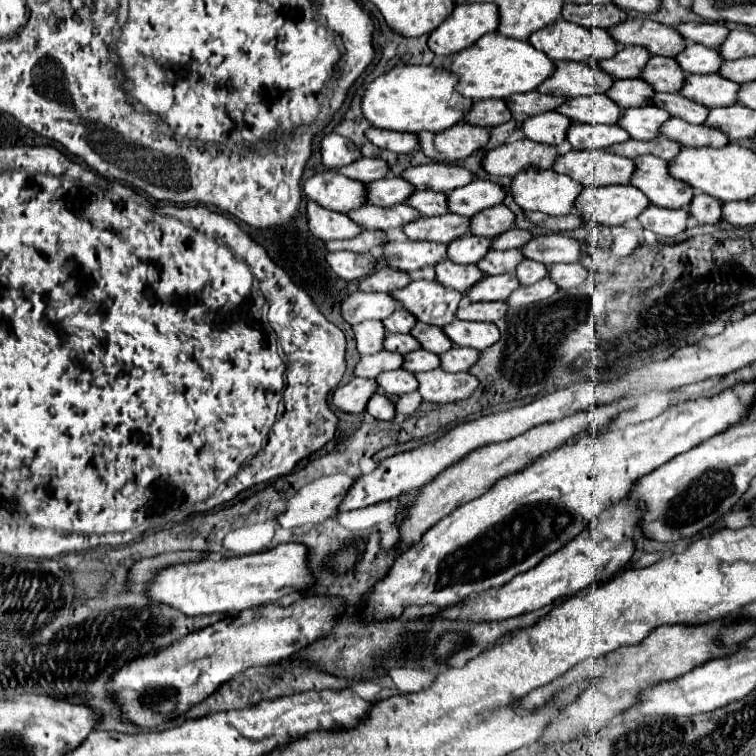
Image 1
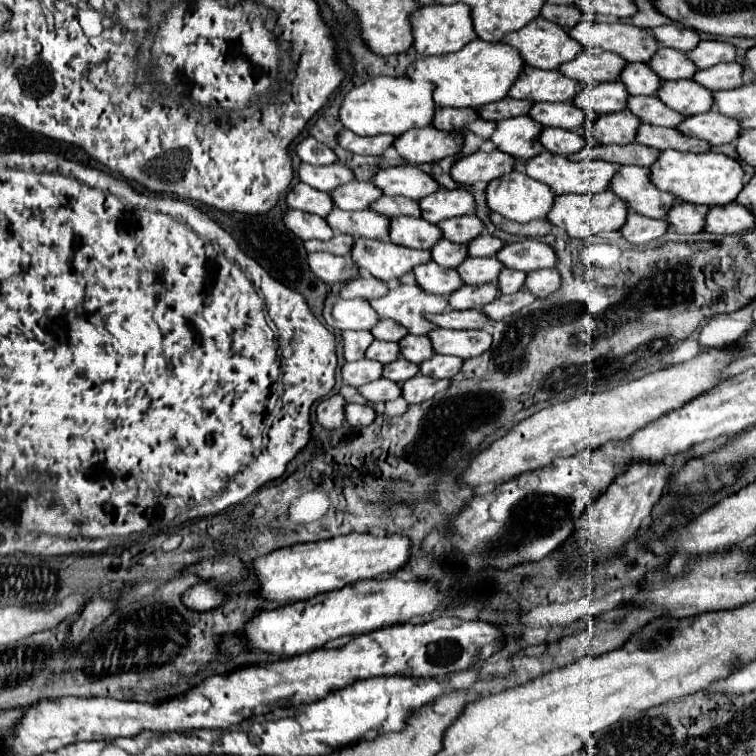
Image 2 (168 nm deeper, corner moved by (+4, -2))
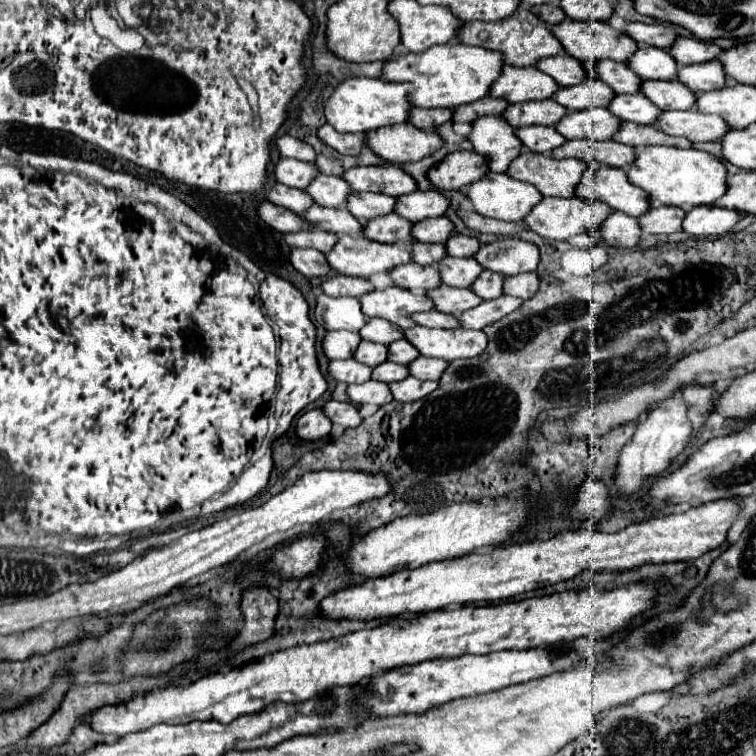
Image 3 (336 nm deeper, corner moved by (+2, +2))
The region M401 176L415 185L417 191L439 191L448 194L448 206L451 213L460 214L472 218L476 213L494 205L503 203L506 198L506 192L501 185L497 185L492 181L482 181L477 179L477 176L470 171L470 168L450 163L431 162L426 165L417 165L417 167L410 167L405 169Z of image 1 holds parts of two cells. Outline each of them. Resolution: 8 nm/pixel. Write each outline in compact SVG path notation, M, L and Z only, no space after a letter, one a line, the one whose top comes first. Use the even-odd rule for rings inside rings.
M446 162L413 166L405 169L401 176L415 185L417 191L431 190L447 194L477 180L470 168Z
M477 179L448 194L448 206L451 213L472 218L484 209L503 203L505 198L506 192L501 185Z

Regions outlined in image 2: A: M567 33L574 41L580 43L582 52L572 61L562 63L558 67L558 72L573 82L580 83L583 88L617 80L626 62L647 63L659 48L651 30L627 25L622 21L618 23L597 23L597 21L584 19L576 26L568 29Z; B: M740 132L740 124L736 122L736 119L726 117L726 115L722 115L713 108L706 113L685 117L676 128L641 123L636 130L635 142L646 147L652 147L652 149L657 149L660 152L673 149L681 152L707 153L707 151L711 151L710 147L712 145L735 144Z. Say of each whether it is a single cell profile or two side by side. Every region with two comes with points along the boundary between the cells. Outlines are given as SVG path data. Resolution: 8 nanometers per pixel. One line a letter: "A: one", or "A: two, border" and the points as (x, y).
A: two, border (582, 50), (602, 49), (610, 51), (617, 54), (625, 62)
B: two, border (675, 129), (689, 136), (701, 138), (711, 145)

